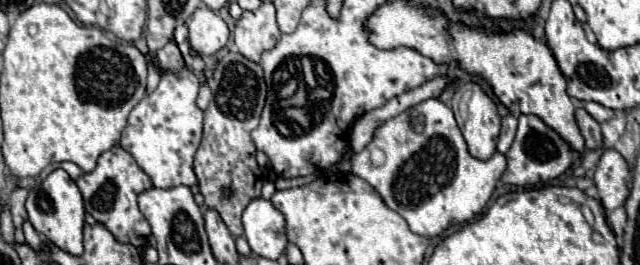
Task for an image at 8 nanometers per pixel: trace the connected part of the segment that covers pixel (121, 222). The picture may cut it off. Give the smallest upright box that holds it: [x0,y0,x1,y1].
[76,146,154,248]

